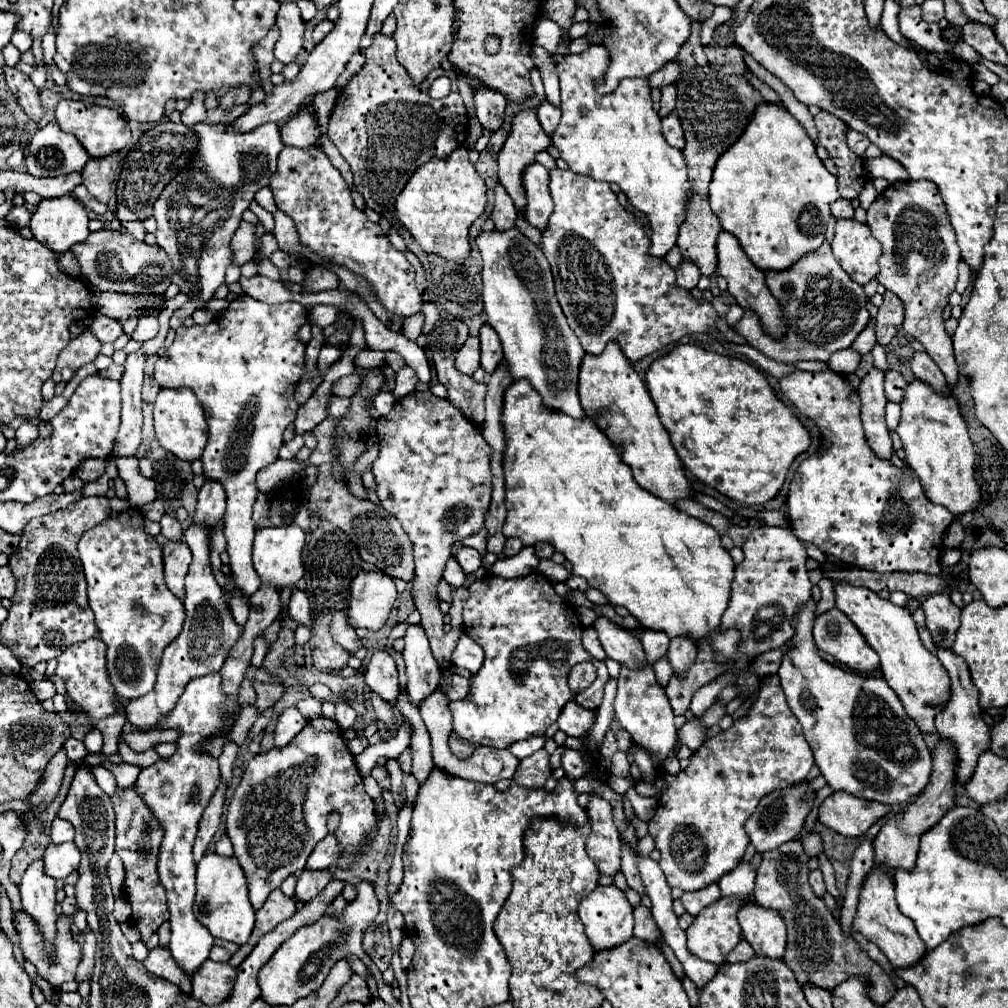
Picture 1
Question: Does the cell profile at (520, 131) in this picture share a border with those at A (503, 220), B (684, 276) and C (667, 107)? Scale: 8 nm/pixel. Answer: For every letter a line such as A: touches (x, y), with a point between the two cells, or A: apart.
A: touches (509, 197)
B: apart
C: apart

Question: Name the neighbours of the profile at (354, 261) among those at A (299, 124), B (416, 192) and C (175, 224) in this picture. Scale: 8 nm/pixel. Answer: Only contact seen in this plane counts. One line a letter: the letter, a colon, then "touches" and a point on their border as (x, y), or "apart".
A: touches (301, 148)
B: apart
C: touches (276, 165)

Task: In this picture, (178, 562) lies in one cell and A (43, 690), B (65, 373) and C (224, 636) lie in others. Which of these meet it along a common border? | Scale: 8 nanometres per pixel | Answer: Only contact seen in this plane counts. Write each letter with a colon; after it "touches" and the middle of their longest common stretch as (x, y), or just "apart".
A: apart
B: apart
C: touches (188, 567)

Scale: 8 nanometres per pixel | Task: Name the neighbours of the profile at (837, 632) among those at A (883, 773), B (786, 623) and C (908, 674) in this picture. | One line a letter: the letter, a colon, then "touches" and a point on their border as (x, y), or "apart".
A: touches (813, 638)
B: apart
C: touches (860, 634)

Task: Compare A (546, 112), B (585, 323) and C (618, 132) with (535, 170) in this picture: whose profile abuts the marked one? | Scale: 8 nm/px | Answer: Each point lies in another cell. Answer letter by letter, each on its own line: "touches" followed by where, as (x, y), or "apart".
A: apart
B: touches (552, 201)
C: apart

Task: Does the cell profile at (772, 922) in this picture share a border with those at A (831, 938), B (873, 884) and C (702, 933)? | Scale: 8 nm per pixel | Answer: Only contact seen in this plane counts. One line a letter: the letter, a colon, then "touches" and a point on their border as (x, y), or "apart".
A: touches (780, 918)
B: apart
C: touches (738, 921)

